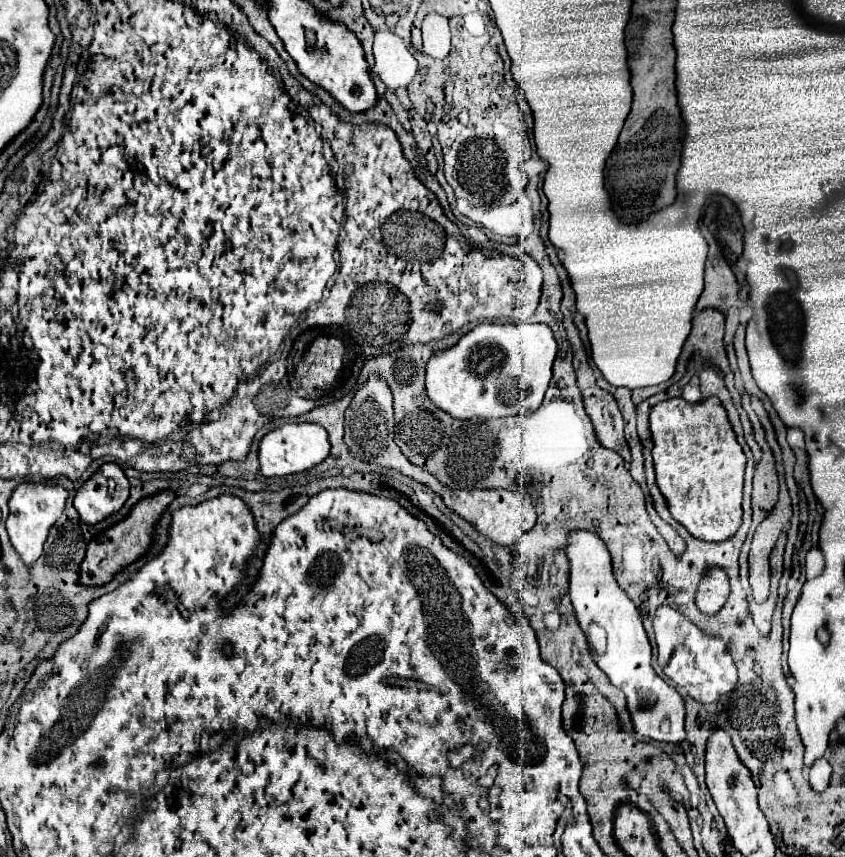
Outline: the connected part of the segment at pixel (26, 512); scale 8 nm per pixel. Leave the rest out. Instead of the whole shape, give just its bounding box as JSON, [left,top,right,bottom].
[6,484,68,564]

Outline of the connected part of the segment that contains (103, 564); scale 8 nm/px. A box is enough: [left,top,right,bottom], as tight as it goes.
[80,492,174,586]

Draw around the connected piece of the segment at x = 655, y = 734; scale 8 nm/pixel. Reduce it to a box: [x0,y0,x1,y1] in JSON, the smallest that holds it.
[566,532,684,744]

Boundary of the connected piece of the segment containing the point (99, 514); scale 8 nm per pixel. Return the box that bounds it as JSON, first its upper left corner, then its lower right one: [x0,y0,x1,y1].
[74,464,130,524]

